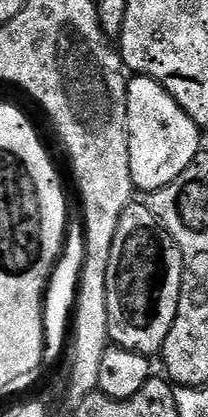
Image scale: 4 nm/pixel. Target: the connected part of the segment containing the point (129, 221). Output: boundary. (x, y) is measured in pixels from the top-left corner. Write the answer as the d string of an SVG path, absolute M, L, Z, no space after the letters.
M130 202L129 207L123 209L119 229L111 245L111 265L107 265L107 325L109 338L116 346L131 349L131 353L157 357L161 354L161 346L167 341L167 333L171 333L171 325L175 325L185 266L179 245L175 245L171 233L167 233L159 217L151 213L148 202L137 202Z

